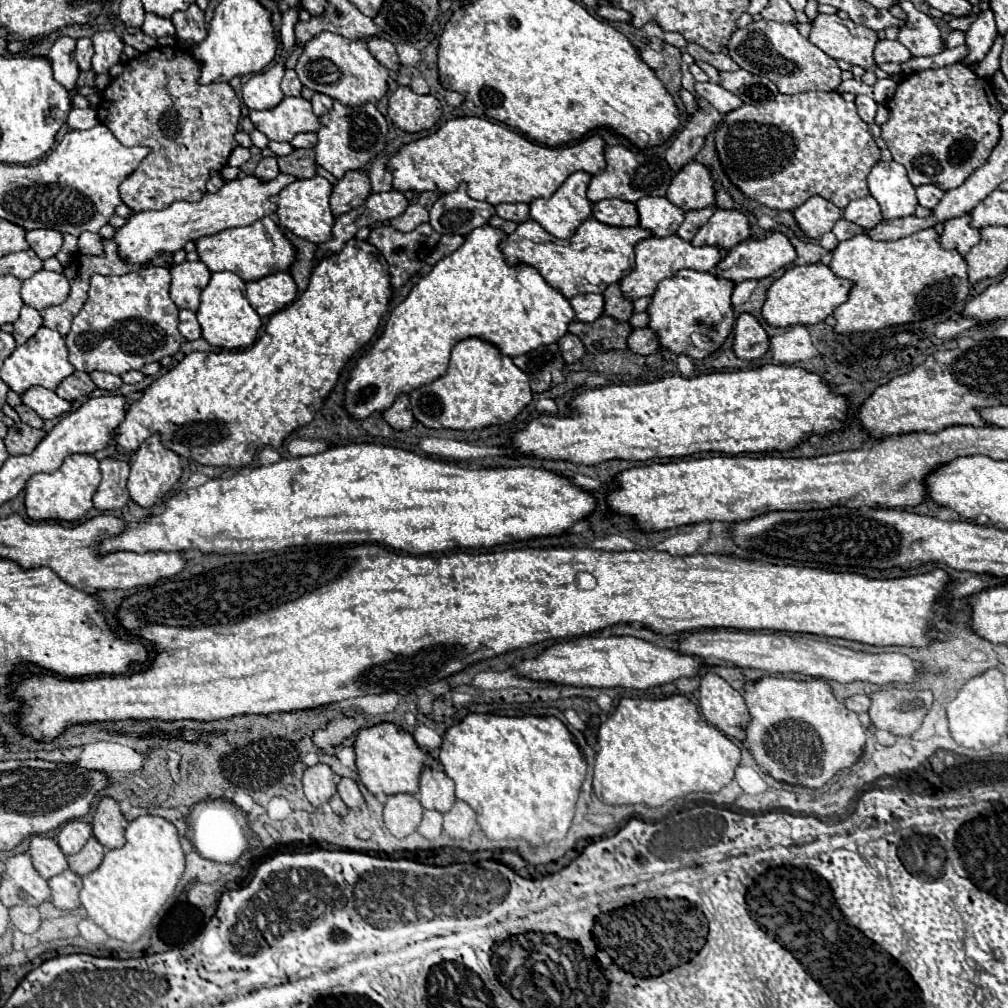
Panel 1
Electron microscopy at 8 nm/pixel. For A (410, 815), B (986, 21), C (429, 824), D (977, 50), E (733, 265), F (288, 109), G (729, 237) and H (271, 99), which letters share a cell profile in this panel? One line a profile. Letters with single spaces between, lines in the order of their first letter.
A
B D
C
E
F
G
H

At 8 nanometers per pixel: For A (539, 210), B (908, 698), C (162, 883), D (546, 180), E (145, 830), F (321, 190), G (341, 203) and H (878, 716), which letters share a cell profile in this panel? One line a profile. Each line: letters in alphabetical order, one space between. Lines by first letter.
A
B H
C E
D
F
G

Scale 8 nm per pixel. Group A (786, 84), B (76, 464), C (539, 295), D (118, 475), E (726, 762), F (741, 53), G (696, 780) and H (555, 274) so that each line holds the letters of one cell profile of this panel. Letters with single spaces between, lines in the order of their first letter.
A F
B
C
D
E G
H

